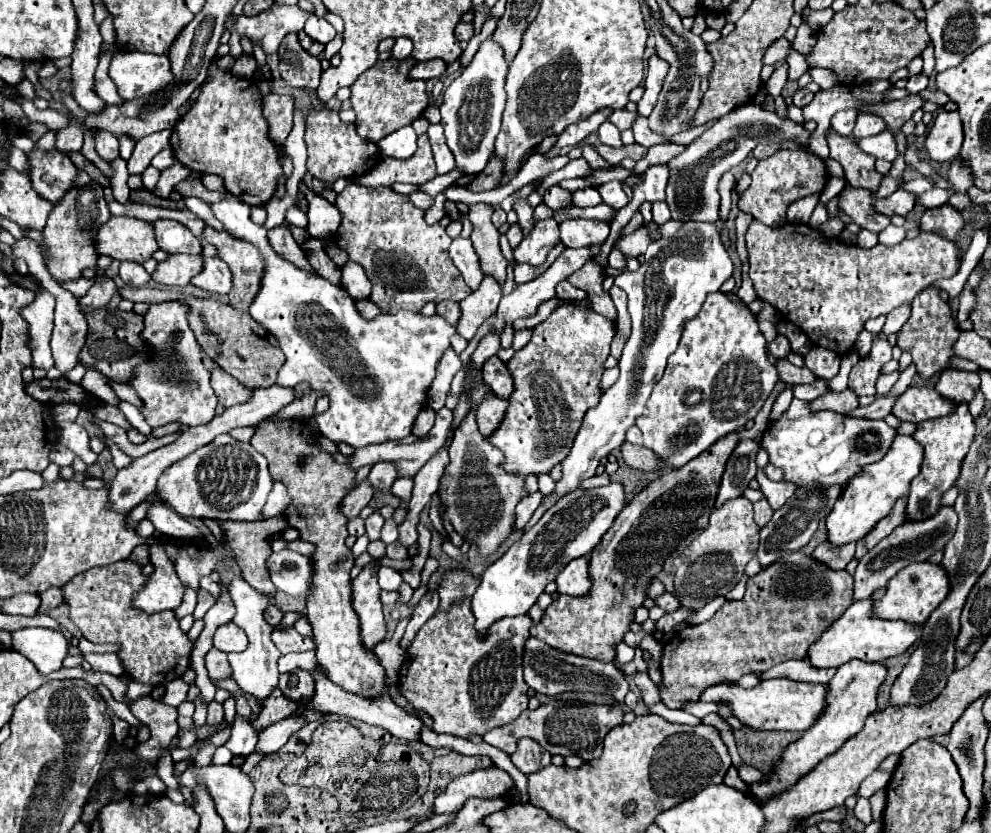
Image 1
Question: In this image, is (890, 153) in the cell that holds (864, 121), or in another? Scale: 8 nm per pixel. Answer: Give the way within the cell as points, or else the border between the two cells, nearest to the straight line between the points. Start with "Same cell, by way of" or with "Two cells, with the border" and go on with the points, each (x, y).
Two cells, with the border (852, 135), (857, 136), (858, 138), (863, 138), (880, 134), (880, 132), (883, 132), (887, 129)

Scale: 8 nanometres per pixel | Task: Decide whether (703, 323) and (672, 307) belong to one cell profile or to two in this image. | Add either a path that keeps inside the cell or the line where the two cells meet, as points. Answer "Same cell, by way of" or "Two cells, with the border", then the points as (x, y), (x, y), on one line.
Two cells, with the border (654, 387), (664, 375), (668, 358), (678, 349), (686, 322), (689, 319), (695, 318), (696, 314), (700, 312), (708, 294), (719, 292)

